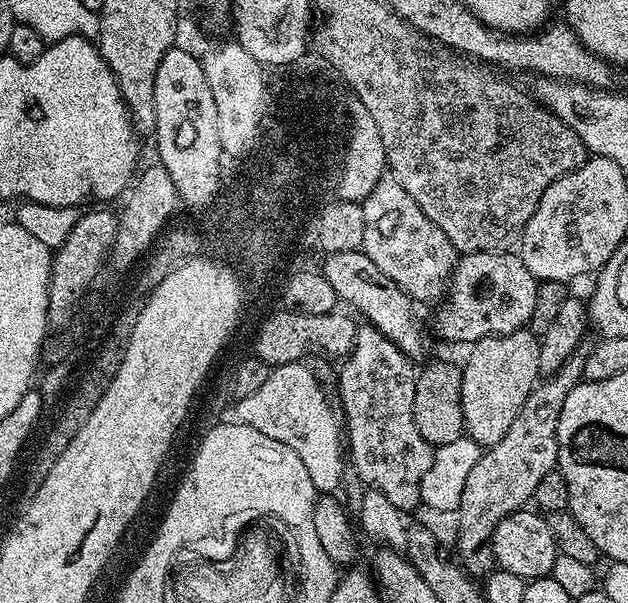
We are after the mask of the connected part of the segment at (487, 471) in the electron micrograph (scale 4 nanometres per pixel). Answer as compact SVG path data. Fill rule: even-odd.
M590 343L579 344L565 366L557 369L552 376L540 379L529 398L525 398L521 414L513 418L513 426L509 426L505 438L501 438L501 442L492 448L480 451L473 470L469 470L469 478L465 478L457 509L459 537L455 540L455 548L459 551L458 563L470 577L485 578L495 571L495 528L506 516L520 511L526 505L523 504L526 500L530 501L534 497L537 485L541 478L545 478L545 474L556 471L559 463L557 422L561 418L561 406L565 406L565 398L569 398L569 390L573 390L583 380L585 358L591 349Z

